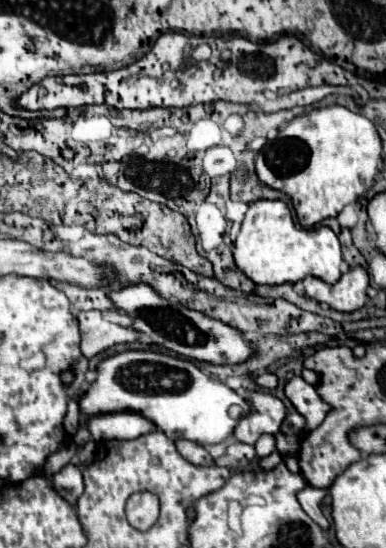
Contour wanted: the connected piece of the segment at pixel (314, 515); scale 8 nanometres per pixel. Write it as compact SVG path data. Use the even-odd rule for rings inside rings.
M317 489L317 491L299 491L299 493L297 493L297 501L299 501L299 505L303 507L303 511L305 511L321 529L327 531L329 523L327 523L327 519L323 517L323 513L321 513L321 509L319 509L319 503L321 503L321 499L323 499L325 495L327 495L325 489Z

